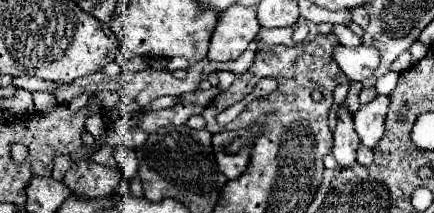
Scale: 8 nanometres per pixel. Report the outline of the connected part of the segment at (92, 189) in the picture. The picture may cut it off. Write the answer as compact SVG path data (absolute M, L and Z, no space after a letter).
M80 159L64 175L64 183L74 195L88 197L108 197L116 191L118 181L122 179L120 167L104 167L92 159Z

